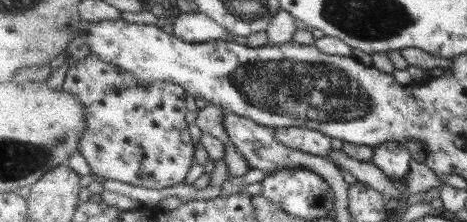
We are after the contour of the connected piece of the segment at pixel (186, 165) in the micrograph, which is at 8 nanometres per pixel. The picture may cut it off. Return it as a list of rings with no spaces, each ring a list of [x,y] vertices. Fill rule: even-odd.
[[[91,54],[76,62],[68,71],[64,91],[82,98],[88,117],[88,127],[80,140],[80,152],[88,161],[92,173],[100,180],[117,180],[149,189],[165,189],[187,181],[195,165],[195,139],[189,131],[187,112],[192,109],[191,96],[184,87],[171,82],[157,82],[143,86],[143,82],[129,70],[105,62],[101,56]]]

